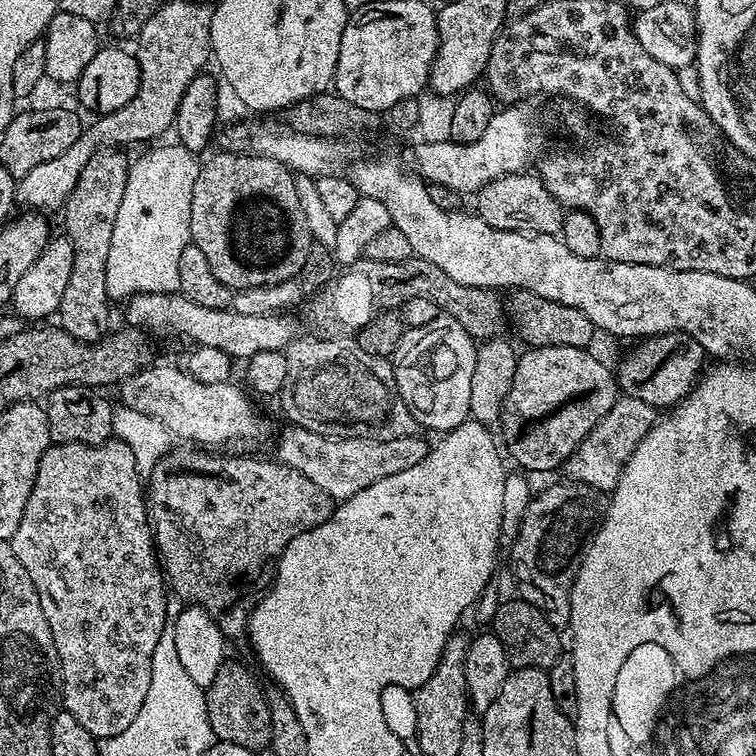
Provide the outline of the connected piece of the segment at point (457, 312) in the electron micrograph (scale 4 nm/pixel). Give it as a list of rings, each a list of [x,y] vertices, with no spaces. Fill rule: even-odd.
[[[415,254],[402,262],[374,262],[361,258],[347,265],[303,305],[304,320],[312,327],[313,337],[321,340],[352,338],[381,311],[382,306],[398,310],[409,298],[426,298],[434,302],[443,315],[458,322],[458,326],[462,326],[473,340],[483,342],[499,337],[504,324],[506,328],[506,304],[500,296],[499,291],[490,288],[462,286],[462,282],[454,282],[450,274],[438,270],[434,262],[426,262]]]

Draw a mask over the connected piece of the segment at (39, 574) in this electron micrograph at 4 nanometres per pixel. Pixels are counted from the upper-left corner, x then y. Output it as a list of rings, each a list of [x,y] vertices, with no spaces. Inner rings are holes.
[[[113,438],[105,444],[52,444],[42,454],[42,462],[38,462],[38,474],[34,478],[30,498],[26,498],[22,522],[18,522],[18,530],[14,530],[10,541],[14,554],[18,554],[18,562],[26,566],[26,574],[30,574],[34,590],[38,590],[42,614],[46,614],[46,622],[58,650],[60,677],[64,683],[63,711],[74,714],[74,718],[78,718],[78,722],[82,722],[83,728],[90,730],[90,734],[97,741],[122,734],[122,730],[126,730],[126,726],[134,722],[138,710],[142,710],[142,702],[146,702],[146,690],[150,690],[150,666],[154,658],[154,646],[158,646],[158,642],[165,639],[166,625],[169,623],[166,602],[170,596],[166,591],[166,577],[158,559],[158,544],[152,534],[150,508],[146,500],[144,504],[144,488],[140,485],[140,480],[142,474],[136,468],[134,454],[130,454],[130,446],[126,446],[121,440]]]

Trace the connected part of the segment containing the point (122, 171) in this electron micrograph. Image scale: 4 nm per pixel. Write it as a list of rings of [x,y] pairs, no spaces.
[[[120,150],[96,152],[90,162],[86,162],[82,175],[78,177],[78,186],[74,186],[62,209],[62,232],[68,237],[70,246],[74,246],[74,267],[70,269],[66,294],[62,294],[58,324],[66,334],[87,344],[104,339],[109,331],[106,257],[110,254],[110,237],[114,234],[114,221],[118,218],[118,206],[122,206],[122,193],[126,190],[130,167],[129,157],[123,154]]]

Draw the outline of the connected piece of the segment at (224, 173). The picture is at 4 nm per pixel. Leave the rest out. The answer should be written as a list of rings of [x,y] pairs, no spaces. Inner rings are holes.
[[[227,150],[217,151],[217,156],[206,159],[200,165],[200,173],[194,182],[194,194],[190,198],[190,230],[191,243],[206,254],[206,262],[210,262],[210,270],[214,270],[214,278],[222,282],[227,288],[239,290],[241,288],[257,288],[263,284],[277,284],[283,280],[295,280],[300,275],[302,266],[306,266],[307,255],[314,243],[310,234],[310,226],[306,226],[306,214],[298,208],[298,194],[296,193],[296,176],[282,162],[265,156],[250,156],[247,154],[233,154]],[[269,200],[277,204],[282,211],[288,212],[288,249],[281,256],[273,258],[269,264],[247,264],[247,260],[256,252],[256,244],[268,244],[272,240],[272,231],[276,228],[276,220],[260,208],[255,212],[256,204]]]

